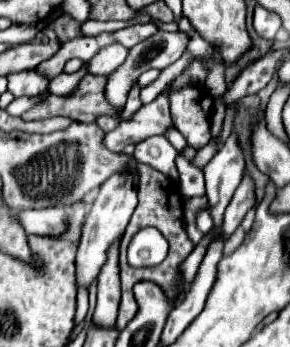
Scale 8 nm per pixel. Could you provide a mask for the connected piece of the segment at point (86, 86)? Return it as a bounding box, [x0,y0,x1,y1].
[23,74,119,124]

